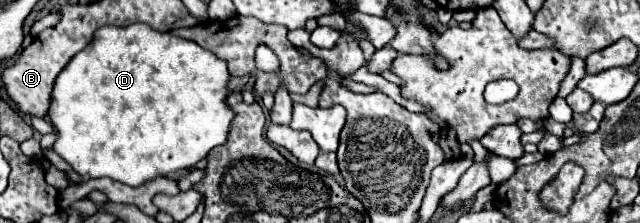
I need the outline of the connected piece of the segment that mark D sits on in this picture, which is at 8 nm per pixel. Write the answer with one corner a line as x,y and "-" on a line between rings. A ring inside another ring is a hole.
133,23
129,27
115,27
115,25
105,25
101,29
95,31
95,37
91,41
91,45
87,49
83,49
81,53
77,53
69,65
57,75
55,85
53,85
53,93
51,93
51,105
49,105
49,119
51,125
57,133
53,151
65,159
71,169
83,177
83,179
97,179
97,177
109,177
115,181
121,181
125,185
131,187
139,187
151,179
157,177
165,177
169,173
175,173
179,169
187,169
193,167
195,163
199,163
213,147
223,145
227,141
227,133
229,133
229,125
233,119
233,113
227,109
225,105
225,97
227,97
227,83
229,83
229,71
227,71
227,63
223,59
219,59
217,55
213,55
211,51
199,47
195,41
187,41
181,37
173,37
169,33
159,33
155,29
151,29
145,23

